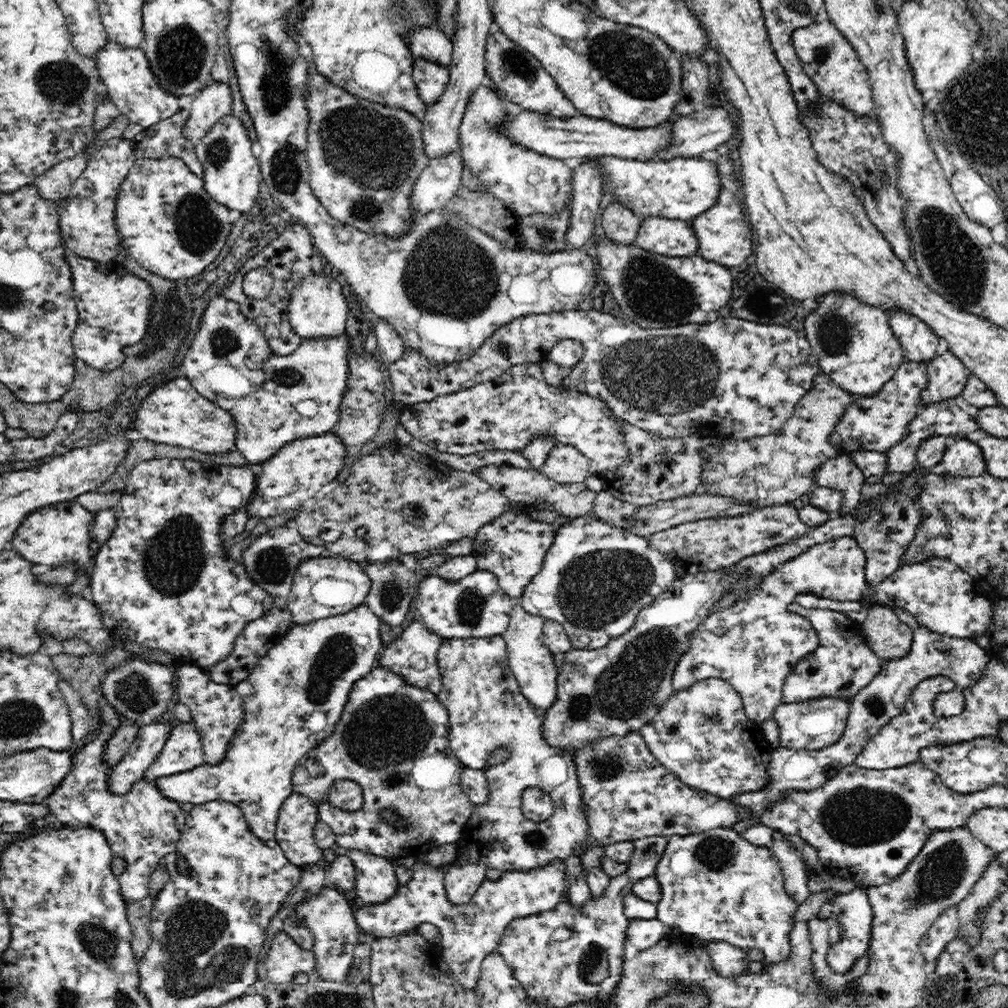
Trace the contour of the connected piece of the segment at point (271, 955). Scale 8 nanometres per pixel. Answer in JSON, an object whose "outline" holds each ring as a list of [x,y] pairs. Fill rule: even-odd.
{"outline":[[[287,932],[274,934],[264,960],[267,980],[272,985],[292,984],[294,976],[305,972],[314,977],[314,956],[304,950]]]}

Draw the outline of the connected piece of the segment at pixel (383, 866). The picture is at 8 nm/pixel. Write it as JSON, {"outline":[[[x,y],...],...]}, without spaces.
{"outline":[[[347,849],[347,855],[356,866],[355,889],[364,906],[383,905],[398,892],[401,884],[391,859],[356,849]]]}

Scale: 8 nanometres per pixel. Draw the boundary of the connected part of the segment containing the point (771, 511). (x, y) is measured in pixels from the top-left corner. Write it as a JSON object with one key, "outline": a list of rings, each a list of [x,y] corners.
{"outline":[[[792,505],[751,510],[743,515],[721,515],[716,518],[693,519],[656,531],[647,536],[650,544],[674,565],[676,578],[692,573],[711,573],[732,566],[743,558],[760,554],[773,546],[790,542],[808,532]]]}

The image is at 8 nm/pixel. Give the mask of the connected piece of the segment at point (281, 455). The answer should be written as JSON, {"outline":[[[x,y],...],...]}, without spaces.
{"outline":[[[334,430],[326,434],[296,439],[290,445],[284,446],[284,449],[278,451],[270,460],[261,463],[263,471],[257,476],[255,496],[252,497],[246,512],[249,516],[264,519],[292,509],[301,510],[336,484],[348,450],[342,435],[336,434]]]}

